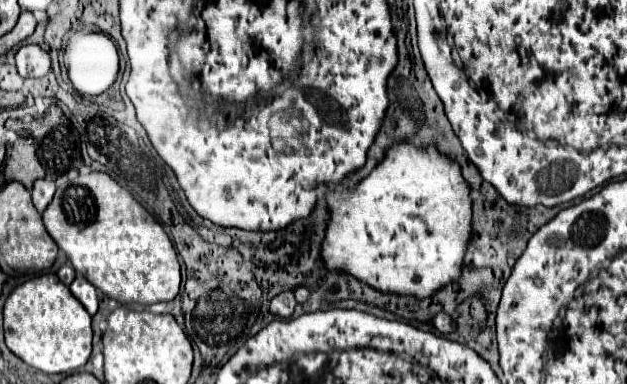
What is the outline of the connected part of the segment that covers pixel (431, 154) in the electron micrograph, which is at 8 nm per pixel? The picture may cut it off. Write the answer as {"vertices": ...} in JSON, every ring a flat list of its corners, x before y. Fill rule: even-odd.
{"vertices":[[410,144,394,146,370,172,370,176,352,192,336,192,328,196,328,206,332,216,322,246,328,270,342,268,380,292,414,294,418,298,430,296,450,280,456,280,470,238,472,202,468,198,468,184,460,174,460,166,438,154,436,148,420,150]]}

